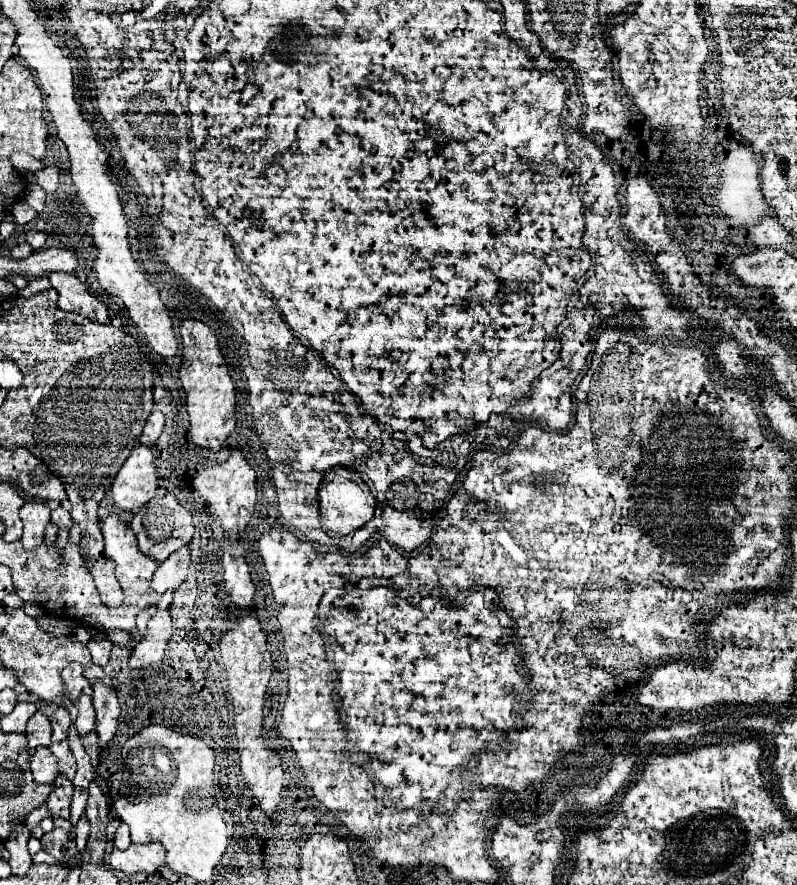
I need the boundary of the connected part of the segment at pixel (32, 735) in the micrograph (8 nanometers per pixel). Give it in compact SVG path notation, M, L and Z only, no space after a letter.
M36 712L30 720L28 720L28 728L26 728L26 738L28 738L28 750L30 754L34 754L34 750L38 746L50 746L50 720L42 714Z

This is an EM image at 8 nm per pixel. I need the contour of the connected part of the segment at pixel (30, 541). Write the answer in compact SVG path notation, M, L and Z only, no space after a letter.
M26 502L20 508L20 518L24 522L24 534L20 540L26 550L36 550L44 542L44 532L50 524L50 508L42 502Z

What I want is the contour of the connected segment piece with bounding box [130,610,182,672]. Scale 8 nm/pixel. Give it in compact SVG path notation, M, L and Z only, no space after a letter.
M162 610L156 612L150 620L148 620L148 634L140 640L140 646L136 646L132 650L132 658L130 658L130 666L136 670L138 666L150 670L154 666L160 664L160 660L166 654L168 642L174 634L182 636L182 628L180 628L180 620L172 618L170 610Z

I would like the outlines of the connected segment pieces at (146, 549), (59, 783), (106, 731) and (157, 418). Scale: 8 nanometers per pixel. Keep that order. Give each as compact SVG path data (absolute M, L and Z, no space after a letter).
M166 494L164 498L152 498L152 502L148 502L148 506L142 506L140 512L134 514L130 528L138 538L140 552L154 558L156 562L166 560L172 552L186 546L194 538L192 514L172 494Z
M62 774L54 780L54 790L46 800L48 812L52 818L70 818L70 802L72 802L72 782L66 780Z
M96 682L94 688L94 708L96 708L96 732L100 738L100 746L108 748L116 726L118 726L118 714L120 714L120 706L118 706L118 696L114 692L112 686L106 686L104 682Z
M152 412L152 414L148 416L148 420L146 420L146 426L144 426L144 432L142 432L142 434L144 434L150 442L154 442L154 440L160 436L162 426L164 426L164 414L162 414L162 412Z

